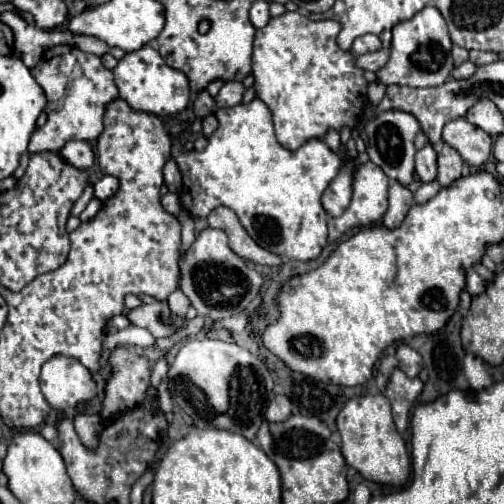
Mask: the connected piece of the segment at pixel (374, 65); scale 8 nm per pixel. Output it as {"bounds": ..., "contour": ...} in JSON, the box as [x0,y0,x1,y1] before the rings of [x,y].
{"bounds":[357,49,389,71],"contour":[[[379,49],[379,51],[373,51],[373,53],[365,53],[365,55],[359,55],[357,57],[357,67],[363,69],[363,71],[377,71],[381,69],[389,59],[389,49]]]}

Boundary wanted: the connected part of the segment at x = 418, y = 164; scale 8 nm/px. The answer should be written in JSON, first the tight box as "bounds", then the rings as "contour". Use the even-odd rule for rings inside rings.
{"bounds":[415,141,437,183],"contour":[[[429,141],[415,155],[415,171],[423,183],[429,183],[437,177],[437,153]]]}

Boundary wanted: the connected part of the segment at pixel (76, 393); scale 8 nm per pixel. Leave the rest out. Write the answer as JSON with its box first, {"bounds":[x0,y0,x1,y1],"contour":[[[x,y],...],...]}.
{"bounds":[41,355,97,409],"contour":[[[55,355],[41,369],[41,391],[53,409],[77,409],[83,401],[95,397],[97,387],[91,379],[91,373],[77,359]]]}

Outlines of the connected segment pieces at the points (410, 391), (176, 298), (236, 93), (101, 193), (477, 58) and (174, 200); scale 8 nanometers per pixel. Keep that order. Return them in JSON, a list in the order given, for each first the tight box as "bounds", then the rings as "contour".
[{"bounds":[385,369,423,433],"contour":[[[395,369],[387,381],[385,387],[385,397],[389,399],[391,407],[393,407],[393,419],[397,425],[397,431],[403,433],[409,425],[409,413],[415,405],[415,399],[419,397],[423,389],[421,379],[409,379],[401,369]]]},{"bounds":[167,289,191,317],"contour":[[[177,289],[175,293],[171,293],[169,295],[169,299],[167,299],[167,303],[169,303],[169,307],[171,307],[171,311],[175,313],[175,315],[179,315],[179,317],[185,317],[185,313],[187,313],[187,309],[191,307],[189,305],[189,299]]]},{"bounds":[215,81,243,107],"contour":[[[229,81],[221,87],[219,95],[215,97],[215,105],[217,107],[235,107],[241,103],[241,97],[243,97],[243,85],[241,83],[235,83],[235,81]]]},{"bounds":[93,175,119,201],"contour":[[[105,175],[105,177],[101,177],[93,187],[95,187],[95,197],[101,199],[101,201],[105,201],[105,199],[109,199],[111,195],[117,193],[117,189],[119,189],[119,181],[117,181],[117,177]]]},{"bounds":[469,51,499,67],"contour":[[[469,51],[469,61],[475,63],[477,67],[493,63],[495,59],[499,59],[499,57],[495,53],[491,53],[491,51]]]},{"bounds":[161,193,183,215],"contour":[[[175,193],[163,195],[163,197],[161,197],[161,205],[163,205],[165,211],[171,213],[171,215],[179,215],[179,211],[183,209],[183,207],[181,207],[181,201],[179,201],[179,197],[177,197]]]}]

